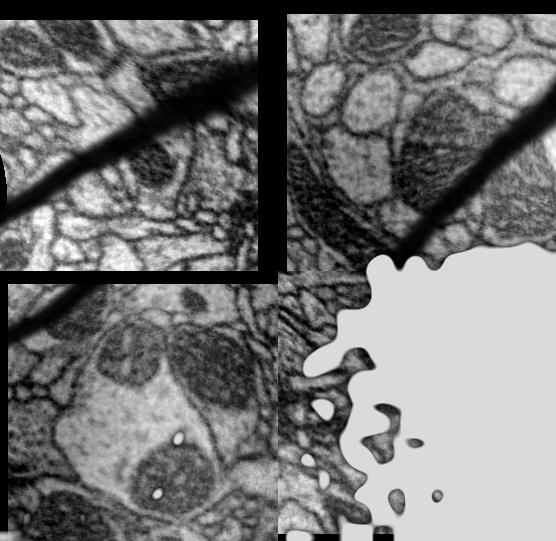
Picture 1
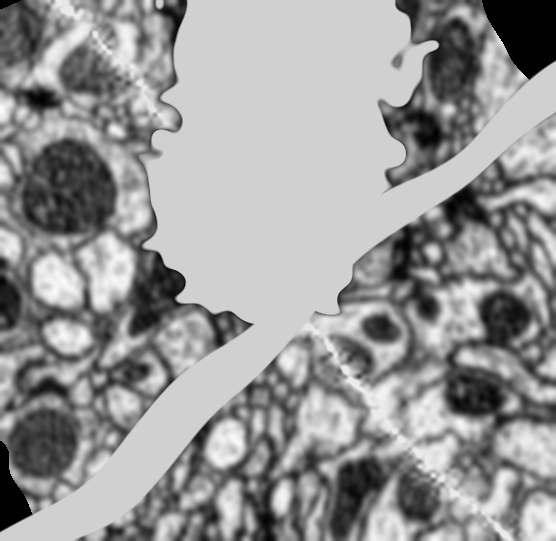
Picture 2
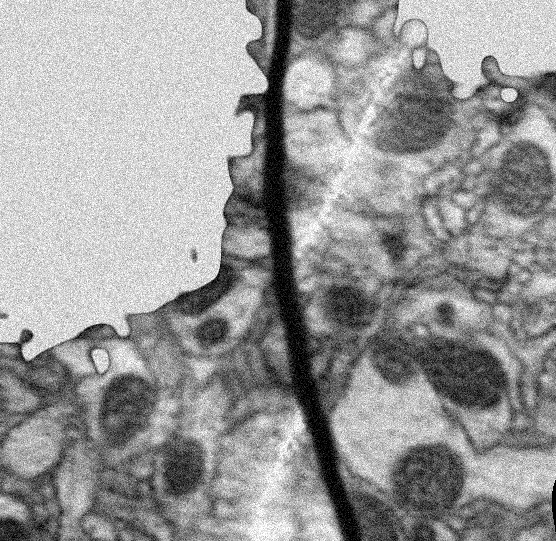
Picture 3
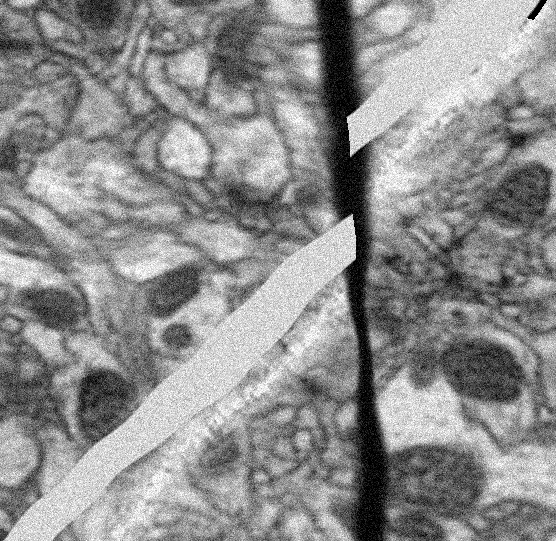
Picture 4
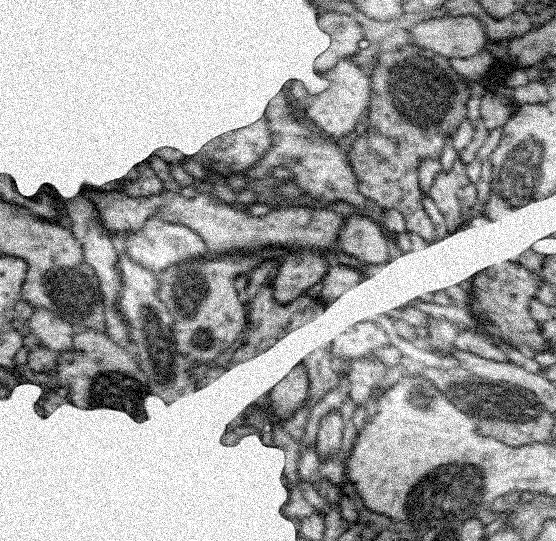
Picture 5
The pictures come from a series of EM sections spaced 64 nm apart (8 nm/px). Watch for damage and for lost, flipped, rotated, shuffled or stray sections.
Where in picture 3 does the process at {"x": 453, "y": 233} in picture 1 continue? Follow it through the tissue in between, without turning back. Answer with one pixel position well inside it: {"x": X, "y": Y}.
{"x": 454, "y": 218}

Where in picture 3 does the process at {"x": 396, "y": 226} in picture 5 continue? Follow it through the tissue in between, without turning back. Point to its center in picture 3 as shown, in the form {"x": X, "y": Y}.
{"x": 391, "y": 225}

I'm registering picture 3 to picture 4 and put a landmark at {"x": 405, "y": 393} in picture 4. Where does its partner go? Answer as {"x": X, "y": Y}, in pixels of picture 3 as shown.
{"x": 378, "y": 385}

